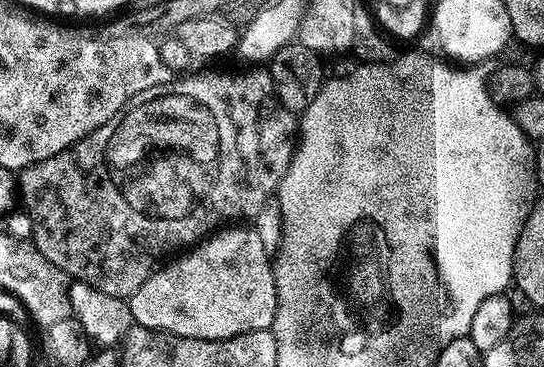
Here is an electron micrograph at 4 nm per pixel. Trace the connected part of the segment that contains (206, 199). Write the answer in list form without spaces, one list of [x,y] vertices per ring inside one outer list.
[[[251,65],[248,68],[248,71],[207,71],[204,75],[187,73],[182,77],[172,78],[170,83],[163,84],[162,93],[159,93],[167,95],[159,95],[156,99],[144,98],[142,101],[128,102],[123,110],[117,112],[109,121],[105,121],[105,125],[93,129],[93,133],[89,133],[69,149],[45,161],[37,161],[18,172],[17,195],[21,203],[24,203],[22,206],[28,217],[32,219],[30,238],[41,253],[41,257],[45,257],[45,261],[49,261],[58,271],[62,271],[72,280],[87,283],[93,289],[108,294],[109,297],[130,300],[131,295],[137,293],[141,285],[145,285],[151,272],[172,253],[190,248],[224,225],[231,225],[236,221],[254,220],[255,216],[264,210],[266,203],[263,202],[270,195],[272,198],[276,194],[280,178],[287,170],[287,160],[293,150],[293,136],[297,131],[297,119],[292,112],[279,104],[271,74],[267,72],[266,66]]]

